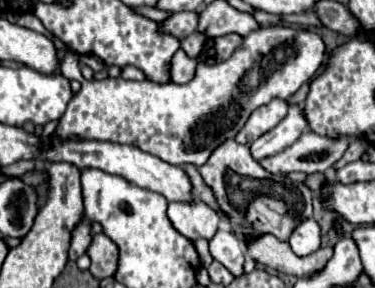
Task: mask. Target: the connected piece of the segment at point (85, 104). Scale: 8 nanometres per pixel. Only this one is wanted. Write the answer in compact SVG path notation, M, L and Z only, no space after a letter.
M261 26L243 38L243 44L223 62L219 64L199 64L197 72L191 82L187 84L153 84L149 80L135 82L123 78L105 78L105 80L86 80L78 65L78 57L67 52L61 62L60 72L68 80L81 82L81 90L71 98L65 114L59 120L55 130L61 140L67 138L87 138L87 140L107 140L107 142L121 142L133 144L143 152L149 152L173 166L195 164L201 166L209 158L209 152L217 148L219 142L233 138L243 124L247 122L249 114L271 102L273 98L291 98L301 84L311 82L319 70L323 68L327 58L323 38L313 30L289 28L289 26Z

